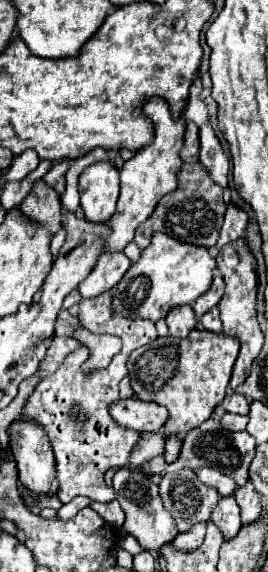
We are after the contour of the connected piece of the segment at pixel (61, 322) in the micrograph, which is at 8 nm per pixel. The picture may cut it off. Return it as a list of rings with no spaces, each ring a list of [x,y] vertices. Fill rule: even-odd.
[[[60,309],[58,313],[58,319],[56,319],[56,329],[54,333],[56,335],[66,335],[66,337],[74,337],[76,329],[80,329],[82,323],[76,315],[72,315],[68,309]]]

